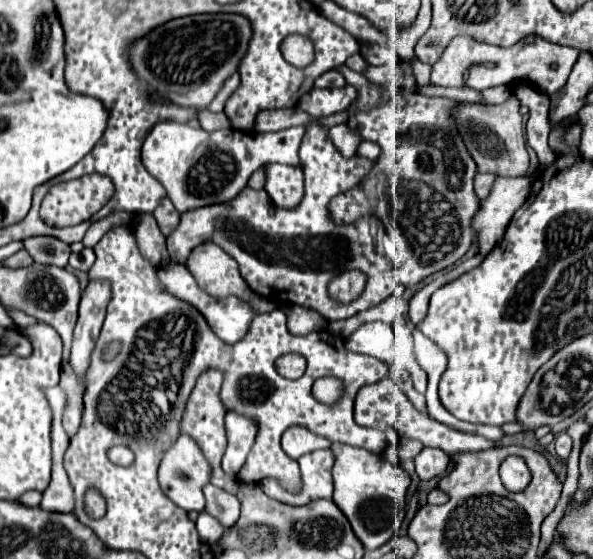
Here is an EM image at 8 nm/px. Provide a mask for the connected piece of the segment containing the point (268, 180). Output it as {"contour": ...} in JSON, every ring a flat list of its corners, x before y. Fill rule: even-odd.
{"contour":[[265,164,265,190,281,208,293,208,303,198,303,171,300,166]]}

